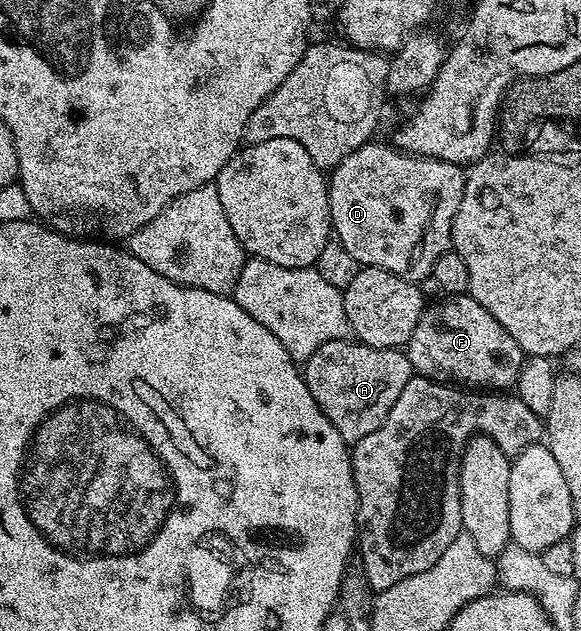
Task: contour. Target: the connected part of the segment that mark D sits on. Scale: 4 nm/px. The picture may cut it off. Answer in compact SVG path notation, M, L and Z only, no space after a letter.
M369 142L360 148L355 148L350 154L346 154L346 158L342 158L342 162L338 162L327 177L328 205L330 206L330 218L332 219L332 232L335 239L339 240L342 246L346 246L346 251L355 258L357 264L369 268L390 270L390 274L398 274L398 278L419 282L427 278L427 276L431 276L434 262L438 262L440 255L452 248L454 214L458 214L458 206L462 202L466 172L458 164L451 164L445 160L435 160L429 156L413 156L388 142L385 142L385 144L376 143Z

